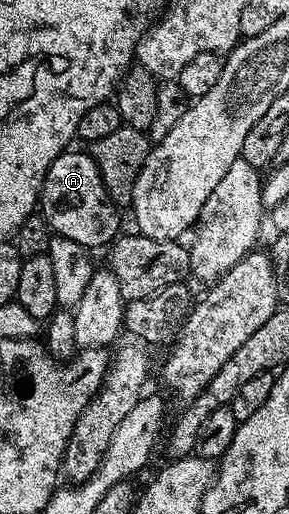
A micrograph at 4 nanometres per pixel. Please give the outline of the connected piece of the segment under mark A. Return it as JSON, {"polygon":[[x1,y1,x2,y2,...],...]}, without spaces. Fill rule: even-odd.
{"polygon":[[69,148,58,155,54,164,46,172,44,182,40,185,40,197,38,199,39,213,44,216,44,223,53,235,70,240,74,244,82,244,89,248,95,246,107,247,121,233,120,214,115,202,109,200,104,187,102,176,98,172,98,164,92,159,91,153,84,154,77,148]]}

